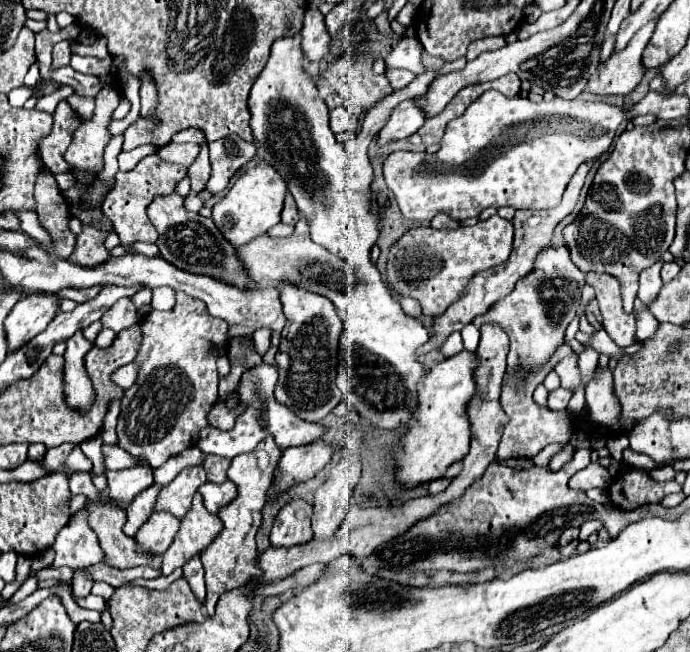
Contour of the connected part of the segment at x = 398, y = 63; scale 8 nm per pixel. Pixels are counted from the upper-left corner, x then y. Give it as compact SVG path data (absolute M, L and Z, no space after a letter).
M402 38L392 54L386 58L388 68L408 68L415 75L424 72L424 65L420 58L420 42L416 38Z

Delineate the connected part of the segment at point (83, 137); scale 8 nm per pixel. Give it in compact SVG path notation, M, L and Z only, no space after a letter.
M102 88L95 98L95 111L92 120L84 120L74 134L70 148L64 158L76 170L100 172L104 166L104 148L108 146L112 134L108 124L112 120L112 110L118 106L118 92L112 88Z

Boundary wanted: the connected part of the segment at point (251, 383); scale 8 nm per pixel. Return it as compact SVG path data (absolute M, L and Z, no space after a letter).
M262 362L254 368L244 370L244 374L240 378L238 398L240 398L240 402L246 402L246 410L238 416L238 422L228 432L218 430L214 426L204 428L202 434L200 434L200 440L198 440L198 448L204 450L206 454L218 454L218 456L224 456L224 458L234 458L236 454L250 452L266 436L272 436L280 448L302 446L302 444L310 444L310 442L322 438L324 428L320 424L306 422L306 420L298 418L288 406L282 406L274 398L276 382L278 382L278 368L274 364Z

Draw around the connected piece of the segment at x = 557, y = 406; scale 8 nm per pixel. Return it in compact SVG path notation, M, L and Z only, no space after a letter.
M562 386L556 388L556 390L552 390L550 396L548 396L548 408L552 408L552 410L564 410L568 406L572 394L574 394L574 390L562 388Z

